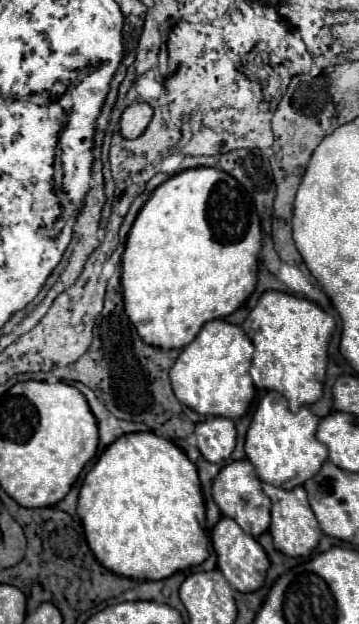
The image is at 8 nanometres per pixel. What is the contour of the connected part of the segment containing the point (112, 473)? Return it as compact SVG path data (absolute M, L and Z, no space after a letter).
M129 433L111 443L95 467L85 475L77 505L77 515L83 521L89 549L99 563L121 577L145 581L171 577L177 571L201 565L209 557L205 512L195 465L175 447L175 443L157 437L155 433Z

